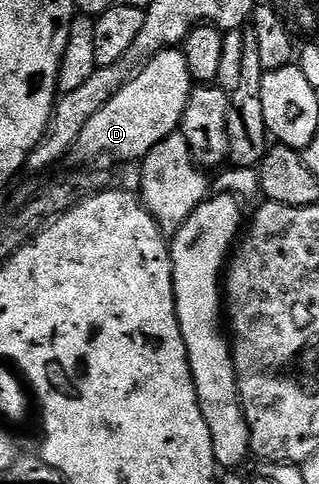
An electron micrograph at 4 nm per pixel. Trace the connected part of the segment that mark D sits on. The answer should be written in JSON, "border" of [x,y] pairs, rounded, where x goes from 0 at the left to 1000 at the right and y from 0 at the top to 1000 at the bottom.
{"border":[[[542,99],[486,112],[307,231],[270,254],[270,264],[245,281],[238,300],[219,312],[219,326],[238,335],[417,335],[436,337],[464,320],[470,306],[520,281],[555,275],[564,250],[583,231],[608,171],[596,140],[583,140],[574,101]]]}

